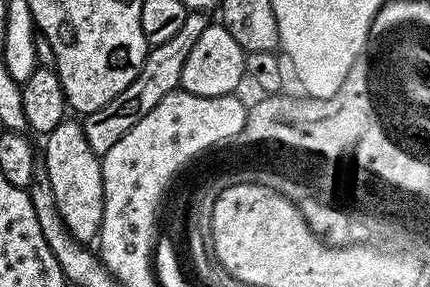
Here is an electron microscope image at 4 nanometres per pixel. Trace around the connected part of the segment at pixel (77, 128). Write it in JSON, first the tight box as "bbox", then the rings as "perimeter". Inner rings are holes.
{"bbox":[42,120,104,244],"perimeter":[[[65,120],[54,128],[54,132],[46,135],[48,142],[42,146],[42,165],[48,171],[48,179],[54,190],[54,200],[57,202],[57,210],[61,214],[65,227],[80,243],[88,244],[99,235],[100,225],[104,219],[104,185],[102,184],[102,172],[100,171],[100,158],[92,149],[84,135],[84,127],[79,121]]]}

